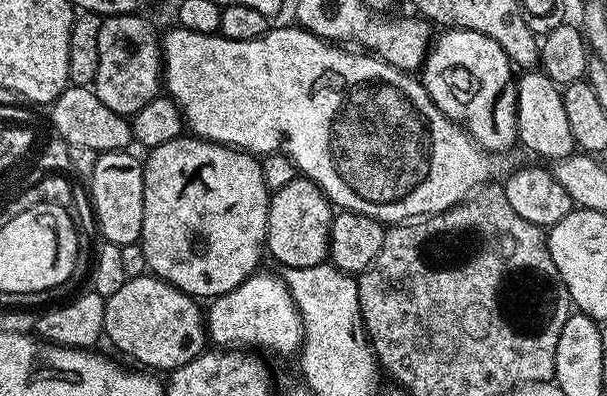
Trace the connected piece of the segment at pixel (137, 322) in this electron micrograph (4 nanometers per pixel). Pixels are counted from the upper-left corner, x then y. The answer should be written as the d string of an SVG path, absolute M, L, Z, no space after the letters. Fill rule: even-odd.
M108 241L101 245L90 270L90 282L93 293L106 299L102 333L107 339L110 337L111 344L163 372L180 368L203 353L202 345L208 339L203 307L201 310L190 295L149 272L127 278L120 256L122 247Z

